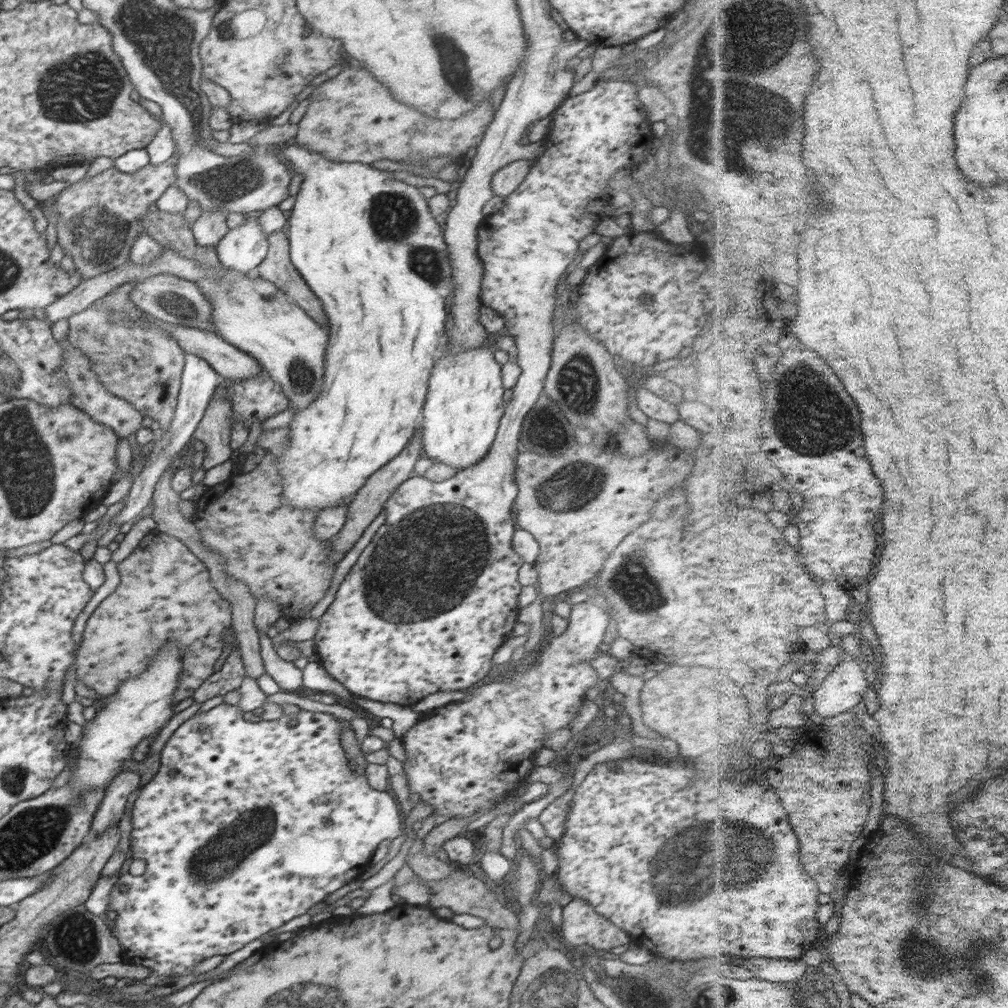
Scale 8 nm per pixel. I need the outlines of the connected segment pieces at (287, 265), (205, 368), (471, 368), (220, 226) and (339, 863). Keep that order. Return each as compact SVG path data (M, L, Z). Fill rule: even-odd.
M279 230L268 236L267 255L254 274L272 282L283 290L292 301L307 312L324 330L328 330L329 318L323 309L321 300L301 277L298 269L289 257L289 240L286 232Z
M185 353L185 366L183 368L183 374L181 375L181 389L179 390L179 396L177 399L176 413L174 413L174 419L171 422L168 430L157 433L154 448L151 450L149 456L143 460L143 469L139 476L134 480L132 488L129 490L129 495L126 497L125 507L120 511L120 515L115 515L112 520L95 532L95 530L89 535L76 535L68 539L64 545L73 551L78 551L83 547L85 542L90 539L99 540L101 536L108 530L109 526L112 526L112 522L116 520L116 524L124 524L125 522L132 522L137 514L140 514L144 508L146 508L153 500L153 492L158 484L158 480L162 478L162 474L166 472L166 468L174 462L174 460L180 459L186 450L189 442L193 440L193 432L197 429L198 424L204 418L207 407L213 398L215 388L223 381L223 378L218 375L209 365L206 360L194 356L194 354Z
M452 345L437 353L430 374L427 399L423 406L422 432L423 455L435 462L450 465L454 469L468 469L483 460L494 442L501 418L505 412L502 368L494 357L496 347L482 345L476 349L456 349Z
M221 210L201 213L200 218L197 218L191 227L198 246L214 246L216 249L221 238L224 238L230 229L227 225L227 216L228 214Z
M223 702L223 703L221 703L221 704L219 704L219 705L217 705L217 706L215 706L215 707L213 707L213 708L212 708L212 709L210 709L210 710L208 710L208 711L206 711L206 712L200 712L200 713L196 713L196 714L195 714L195 715L193 715L193 716L191 716L191 717L190 717L190 718L189 718L189 719L188 719L188 720L186 720L186 721L185 721L185 722L184 722L184 723L182 723L182 724L181 724L181 725L180 725L180 726L179 726L179 727L178 727L178 729L177 729L177 730L176 730L176 731L175 731L175 732L174 732L174 733L173 733L173 734L172 734L172 736L170 736L170 738L169 738L169 739L168 739L168 740L167 740L167 742L166 742L166 744L165 744L165 746L164 746L164 748L163 748L163 749L162 749L162 751L161 751L161 753L160 753L160 768L159 768L159 770L158 770L158 772L157 772L157 773L156 773L156 774L155 774L155 775L154 775L154 777L153 777L153 778L152 778L152 779L151 779L151 780L150 780L150 781L149 781L149 782L148 782L148 783L147 783L147 784L145 784L145 785L143 785L143 788L142 788L142 789L141 789L141 791L140 791L140 794L139 794L139 796L138 796L138 798L137 798L137 799L136 799L136 800L135 800L135 802L134 802L134 805L133 805L133 806L134 806L134 808L133 808L133 810L132 810L132 833L131 833L131 834L130 834L130 846L132 846L132 850L131 850L131 851L130 851L130 852L129 852L129 855L128 855L128 856L131 856L131 857L132 857L132 859L133 859L133 860L144 860L144 862L145 862L145 863L146 863L146 872L145 872L145 873L144 873L144 874L142 874L142 876L132 876L132 875L130 875L130 874L125 874L125 875L122 875L122 876L121 876L121 875L119 875L119 877L120 877L120 878L116 878L116 881L117 881L117 882L118 882L118 883L119 883L119 884L120 884L120 885L121 885L121 884L122 884L122 885L126 885L126 887L128 887L128 890L126 890L126 892L121 892L121 891L118 891L118 890L113 890L113 891L112 891L112 892L111 892L111 896L110 896L110 904L109 904L109 905L108 905L108 910L107 910L107 911L106 911L106 912L105 912L105 913L104 913L104 916L107 916L107 913L108 913L108 912L109 912L109 911L114 911L114 912L116 912L116 914L118 914L118 915L117 915L117 917L116 917L116 919L114 919L114 923L113 923L113 925L114 925L114 928L113 928L113 929L110 929L110 930L111 930L111 932L112 932L112 934L113 934L113 936L114 936L114 937L116 937L116 938L117 938L117 939L118 939L118 940L119 940L119 941L118 941L118 942L120 942L120 946L122 946L122 948L123 948L123 963L124 963L124 964L126 964L126 965L132 965L132 966L140 966L140 967L146 967L146 968L151 968L151 976L149 976L149 977L148 977L148 978L144 978L144 979L143 979L143 980L142 980L142 982L144 982L144 983L146 983L146 984L148 984L148 985L154 985L154 984L155 984L155 983L156 983L156 982L158 982L158 980L160 980L160 979L161 979L161 978L164 978L164 977L176 977L176 978L178 978L178 977L179 977L179 976L186 976L186 975L191 975L191 973L192 973L192 969L193 969L193 967L195 967L195 966L196 966L196 965L198 965L198 964L199 964L199 963L201 963L201 962L202 962L202 961L204 961L204 960L206 960L206 959L208 959L208 958L210 958L210 957L212 957L212 956L218 956L218 955L222 955L222 956L228 956L228 955L230 955L230 954L232 954L232 953L234 953L234 952L236 952L236 951L237 951L237 950L240 950L240 949L242 949L242 948L243 948L243 947L244 947L244 946L246 946L246 945L247 945L247 944L248 944L248 942L250 942L250 941L251 941L251 940L256 940L256 938L260 938L260 936L264 936L264 934L266 934L266 933L268 933L268 932L270 932L270 930L274 930L274 929L276 929L276 928L280 928L280 926L282 926L282 925L283 925L283 924L286 924L286 922L288 922L288 921L289 921L289 920L292 920L292 918L296 918L296 916L302 916L302 914L306 914L306 913L307 913L307 912L308 912L308 910L309 910L309 909L310 909L310 908L312 908L312 906L314 906L314 905L315 905L315 904L318 904L318 902L322 902L322 901L324 901L324 900L325 900L325 899L326 899L326 898L327 898L327 897L328 897L328 895L330 895L330 894L332 894L332 893L334 893L334 892L336 892L336 891L337 891L337 890L340 890L340 888L342 888L342 887L344 887L344 886L346 886L346 885L347 885L347 884L348 884L348 883L350 883L350 882L352 882L352 881L354 881L354 880L356 880L356 879L357 879L357 878L359 878L359 877L360 877L360 876L361 876L361 875L362 875L362 874L363 874L363 873L365 873L365 872L366 872L366 871L367 871L367 870L369 870L369 866L370 866L370 865L371 865L371 862L372 862L372 858L373 858L373 855L374 855L374 854L375 854L375 851L376 851L376 850L377 850L377 848L378 848L378 845L379 845L379 844L380 844L380 843L381 843L381 842L384 842L384 840L387 840L387 839L394 839L394 838L395 838L395 837L400 837L400 836L401 836L401 835L402 835L402 834L403 834L403 830L404 830L404 817L403 817L403 815L404 815L404 814L403 814L403 813L402 813L402 812L401 812L401 811L400 811L400 810L399 810L399 809L398 809L398 806L397 806L397 805L396 805L396 804L397 804L397 800L396 800L396 797L395 797L395 796L394 796L394 795L393 795L393 793L391 793L391 792L389 792L389 791L388 791L388 790L386 790L386 791L384 791L384 792L382 792L382 791L379 791L379 790L374 790L374 789L373 789L373 788L372 788L372 787L371 787L371 786L370 786L370 785L369 785L369 784L368 784L368 783L367 783L367 781L366 781L366 780L367 780L367 778L366 778L366 776L365 776L365 775L358 775L358 774L356 774L356 773L354 773L354 771L353 771L353 770L352 770L352 769L350 769L350 766L349 766L349 765L348 765L348 758L346 758L346 754L345 754L345 753L344 753L344 750L343 750L343 749L342 749L342 746L341 746L341 745L340 745L340 733L341 733L341 730L342 730L342 725L340 725L340 723L338 723L338 721L336 721L336 719L340 719L340 718L336 718L336 717L335 717L335 716L334 716L334 715L330 715L330 714L329 714L329 713L322 713L322 712L312 712L312 711L306 711L306 710L303 710L303 709L301 709L301 710L299 710L299 711L298 711L298 712L295 712L295 714L283 714L283 715L282 715L282 716L281 716L281 717L279 717L279 718L278 718L278 719L276 719L276 720L271 720L271 721L260 721L260 722L258 722L258 723L252 723L252 722L248 722L248 721L246 721L246 720L244 720L244 718L243 718L243 717L242 717L242 714L243 714L243 710L240 710L240 708L238 708L238 707L237 707L237 706L236 706L236 705L228 705L228 704L227 704L227 703L224 703L224 702Z

